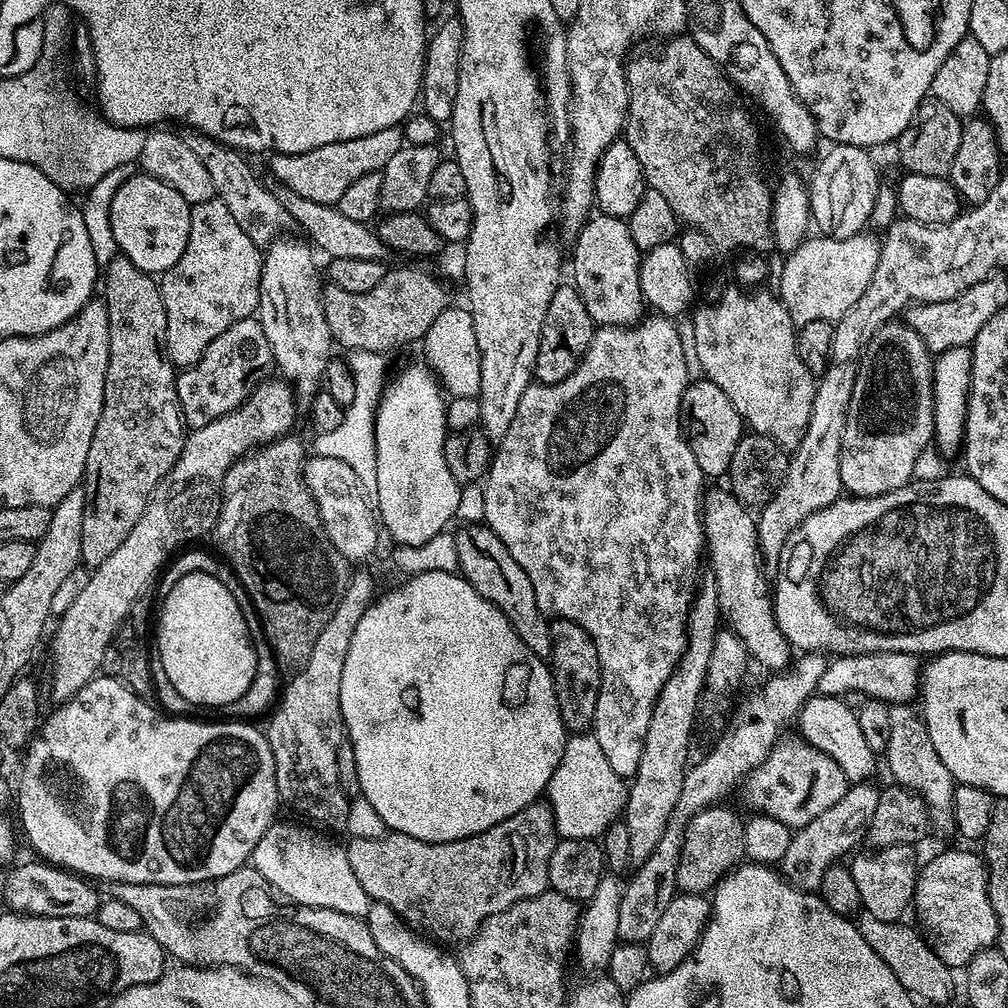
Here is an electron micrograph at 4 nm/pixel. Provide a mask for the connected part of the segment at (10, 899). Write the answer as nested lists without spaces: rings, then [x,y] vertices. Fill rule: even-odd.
[[[47,862],[35,863],[17,863],[15,865],[17,868],[5,878],[4,900],[11,911],[25,916],[49,916],[50,918],[95,917],[102,899],[101,893],[96,893],[95,883],[77,873],[69,872],[67,868],[58,868]]]

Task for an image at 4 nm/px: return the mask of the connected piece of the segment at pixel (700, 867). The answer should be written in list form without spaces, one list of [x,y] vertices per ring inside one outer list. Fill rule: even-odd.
[[[713,806],[702,810],[686,826],[677,866],[676,887],[680,892],[708,894],[745,859],[742,846],[744,820],[725,806]]]

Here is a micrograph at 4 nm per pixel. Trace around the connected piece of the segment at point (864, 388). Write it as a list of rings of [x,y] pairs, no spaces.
[[[889,322],[883,324],[880,329],[870,338],[870,342],[864,347],[864,354],[858,365],[858,378],[854,382],[854,398],[850,398],[850,410],[846,414],[846,426],[842,434],[842,450],[840,451],[840,473],[844,483],[843,491],[853,496],[881,496],[890,490],[898,490],[903,484],[913,479],[912,471],[914,462],[918,462],[918,454],[933,443],[934,437],[934,394],[932,393],[932,366],[934,363],[933,353],[928,351],[926,342],[906,322]]]

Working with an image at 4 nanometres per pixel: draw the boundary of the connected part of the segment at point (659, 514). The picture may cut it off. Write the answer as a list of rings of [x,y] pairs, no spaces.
[[[648,314],[631,326],[597,327],[574,374],[570,374],[562,382],[529,384],[518,402],[518,411],[514,414],[514,422],[510,422],[510,430],[506,430],[504,437],[495,445],[491,464],[488,465],[482,480],[485,494],[483,523],[487,524],[490,530],[494,530],[498,538],[502,538],[502,546],[510,550],[514,562],[518,562],[522,570],[526,570],[526,578],[530,578],[534,585],[534,598],[538,598],[541,612],[549,618],[569,620],[582,626],[582,630],[590,634],[598,650],[600,693],[598,706],[594,710],[594,735],[602,746],[611,769],[623,778],[632,777],[638,770],[646,730],[650,726],[650,714],[654,714],[654,702],[662,686],[666,686],[666,678],[674,674],[686,650],[688,611],[692,605],[692,597],[696,595],[696,571],[700,568],[700,560],[702,564],[702,549],[706,544],[702,523],[702,497],[706,492],[703,484],[706,483],[706,477],[698,466],[698,458],[694,458],[690,446],[684,441],[680,429],[682,394],[688,389],[690,381],[677,325],[675,319]]]

